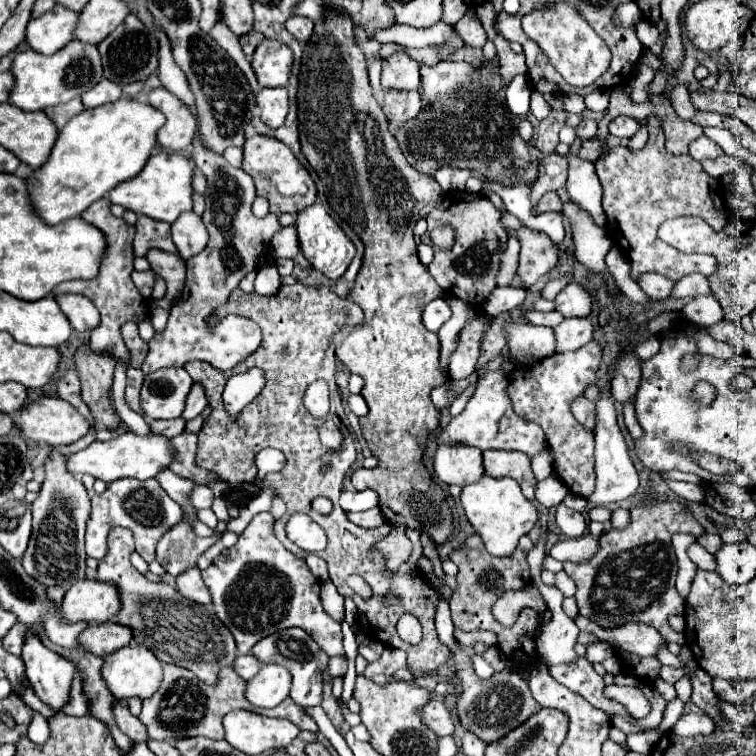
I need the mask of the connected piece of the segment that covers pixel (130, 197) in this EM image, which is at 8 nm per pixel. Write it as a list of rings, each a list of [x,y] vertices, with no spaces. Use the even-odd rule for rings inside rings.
[[[159,152],[147,160],[139,176],[133,176],[131,180],[117,184],[109,192],[109,200],[135,214],[145,214],[153,220],[163,220],[173,224],[181,212],[191,210],[191,190],[193,188],[191,188],[189,160],[181,154]]]

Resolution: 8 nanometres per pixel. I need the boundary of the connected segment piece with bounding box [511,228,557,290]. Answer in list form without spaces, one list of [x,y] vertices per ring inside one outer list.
[[[521,228],[511,232],[521,242],[519,252],[519,278],[521,288],[529,290],[543,274],[547,274],[557,264],[557,246],[551,246],[543,234],[529,234],[529,230]]]

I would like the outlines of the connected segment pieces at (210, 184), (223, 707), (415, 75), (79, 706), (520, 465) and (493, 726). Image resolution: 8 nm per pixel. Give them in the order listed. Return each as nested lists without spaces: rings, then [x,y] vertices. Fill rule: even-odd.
[[[199,132],[193,138],[191,158],[207,178],[207,206],[203,212],[203,222],[209,230],[209,242],[201,254],[187,260],[187,282],[183,296],[173,304],[165,330],[147,342],[149,354],[141,368],[145,374],[165,366],[185,366],[185,362],[191,360],[205,360],[217,370],[231,370],[235,364],[251,356],[263,340],[259,326],[247,318],[227,316],[215,328],[209,328],[205,320],[215,308],[227,302],[229,294],[239,286],[243,276],[259,268],[257,258],[265,252],[273,234],[281,230],[281,224],[275,214],[269,214],[267,218],[253,216],[251,204],[255,198],[255,184],[251,182],[251,176],[241,168],[233,168],[221,154],[205,148]]]
[[[165,664],[161,686],[157,688],[157,692],[151,698],[143,700],[143,710],[139,714],[139,720],[145,724],[147,736],[151,740],[167,740],[167,742],[175,742],[179,738],[189,738],[189,736],[205,736],[211,740],[223,740],[221,720],[227,712],[233,712],[233,710],[249,710],[249,712],[257,712],[263,716],[271,716],[271,718],[285,718],[296,724],[301,730],[319,731],[314,720],[303,712],[301,706],[295,706],[291,698],[285,698],[279,706],[271,710],[251,706],[247,698],[243,698],[243,684],[245,682],[235,674],[235,670],[231,670],[231,666],[229,668],[225,666],[223,670],[219,670],[217,684],[211,686],[211,684],[201,682],[189,670]]]
[[[405,52],[393,54],[383,62],[381,88],[387,90],[419,90],[419,64]]]
[[[75,672],[75,682],[73,682],[73,690],[71,690],[71,702],[63,708],[65,714],[71,714],[71,716],[85,716],[89,714],[89,706],[87,706],[87,700],[81,692],[81,676],[79,672]]]
[[[487,450],[483,452],[483,468],[487,476],[493,478],[513,478],[519,482],[525,498],[535,498],[537,480],[531,472],[531,460],[519,452],[501,452],[501,450]]]
[[[439,598],[437,602],[435,626],[437,626],[437,634],[441,642],[449,646],[449,650],[453,652],[453,660],[457,664],[457,678],[463,688],[463,692],[457,696],[457,714],[465,730],[475,730],[475,734],[479,734],[479,738],[483,738],[485,742],[495,742],[495,738],[501,738],[503,734],[507,734],[507,730],[513,730],[515,726],[519,726],[519,722],[525,722],[527,718],[531,718],[531,714],[541,710],[541,706],[531,698],[531,690],[527,682],[517,672],[501,670],[487,680],[475,674],[469,662],[469,656],[459,648],[459,644],[453,638],[455,626],[451,622],[451,614],[449,614],[449,606],[445,598]]]

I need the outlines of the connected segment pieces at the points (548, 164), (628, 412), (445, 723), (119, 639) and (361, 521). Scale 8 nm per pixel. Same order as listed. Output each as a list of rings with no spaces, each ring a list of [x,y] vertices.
[[[553,152],[551,156],[543,158],[541,168],[539,168],[539,180],[537,184],[531,188],[531,212],[537,214],[537,204],[541,200],[541,196],[549,190],[559,190],[563,188],[567,178],[567,160],[565,156]]]
[[[625,404],[625,406],[623,406],[623,414],[625,414],[625,426],[627,426],[631,438],[637,442],[637,440],[641,438],[641,426],[639,426],[639,422],[637,422],[637,418],[635,418],[633,404]]]
[[[431,700],[425,708],[423,708],[423,720],[427,722],[427,726],[431,726],[431,730],[435,730],[439,736],[447,736],[453,734],[455,730],[455,720],[451,716],[451,712],[447,710],[447,706],[439,700]]]
[[[103,622],[99,626],[87,626],[79,634],[79,646],[95,656],[107,656],[131,642],[131,628],[113,624],[113,622]]]
[[[371,508],[367,512],[355,512],[355,514],[349,514],[351,522],[361,526],[361,528],[377,528],[381,526],[385,520],[383,520],[383,514],[379,508]]]

